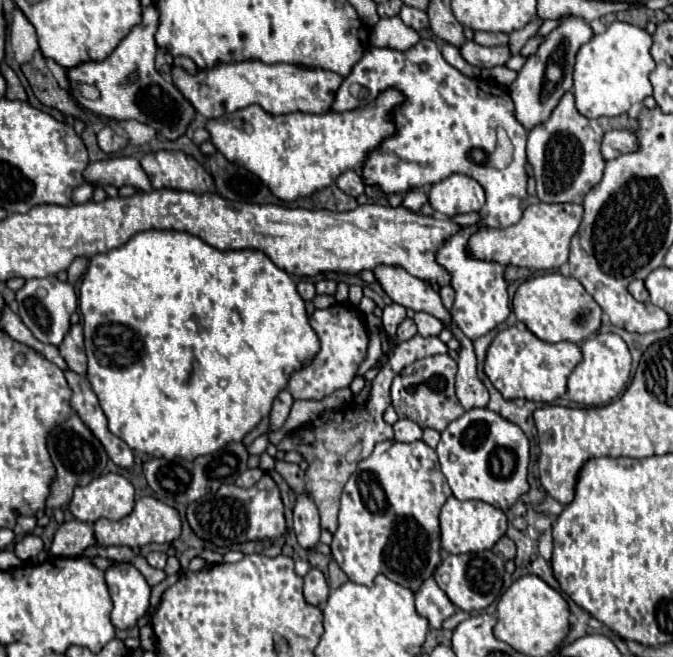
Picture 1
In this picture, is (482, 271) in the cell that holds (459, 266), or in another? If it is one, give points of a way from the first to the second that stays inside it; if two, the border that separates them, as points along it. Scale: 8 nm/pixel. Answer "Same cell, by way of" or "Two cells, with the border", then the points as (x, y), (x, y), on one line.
Same cell, by way of (471, 268)

